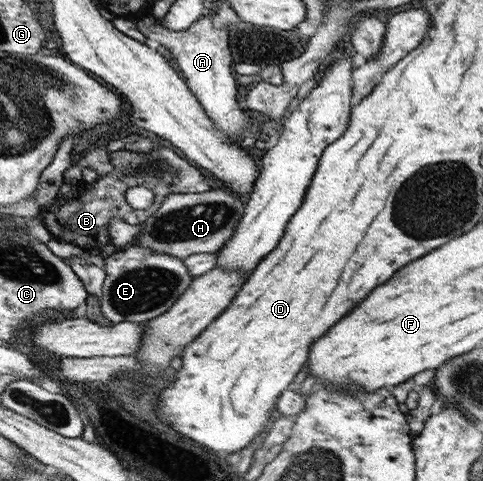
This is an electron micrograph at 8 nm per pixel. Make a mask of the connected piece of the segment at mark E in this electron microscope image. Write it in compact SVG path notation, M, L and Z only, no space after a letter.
M127 245L114 251L104 259L104 281L99 295L100 309L103 316L113 324L120 322L144 322L161 315L182 295L193 280L183 265L183 260L168 254L159 254L150 248Z

